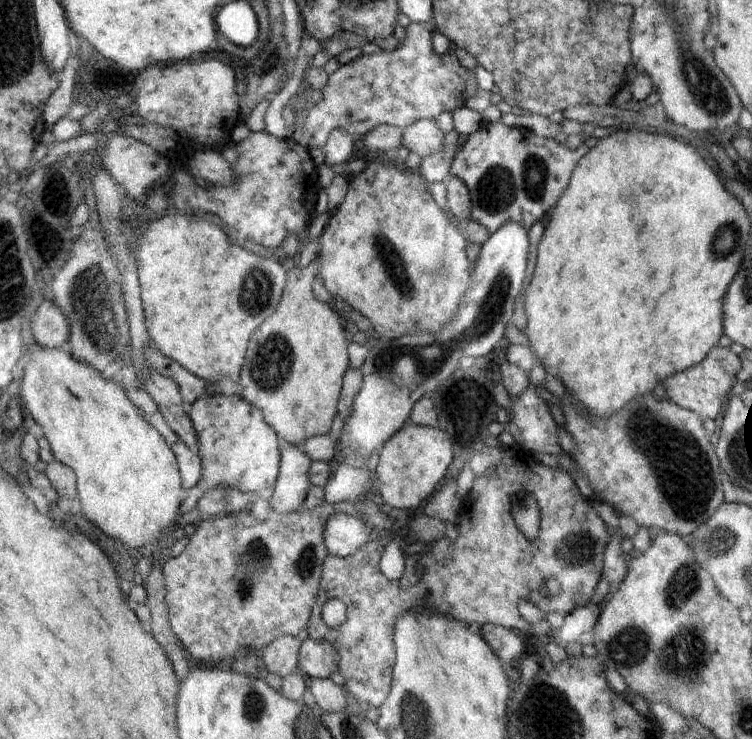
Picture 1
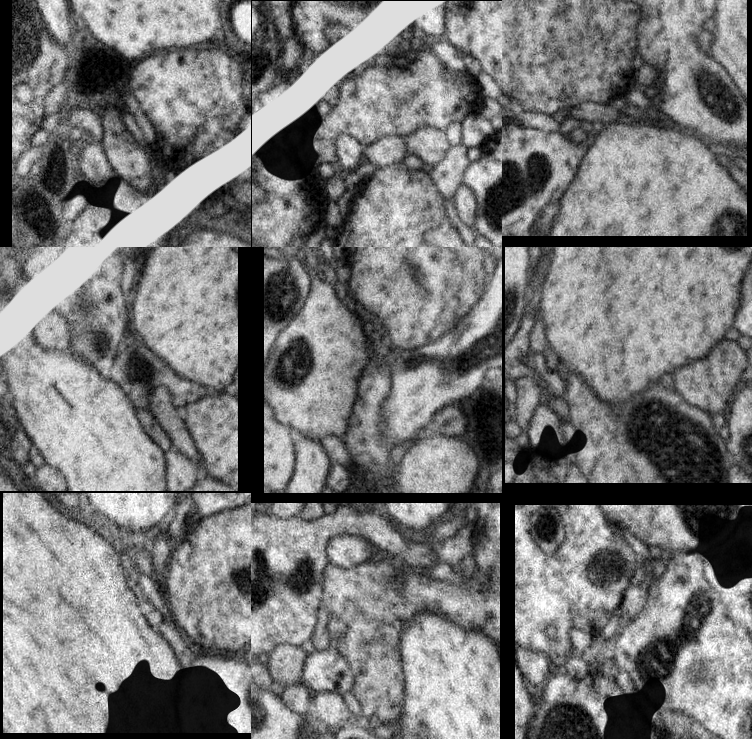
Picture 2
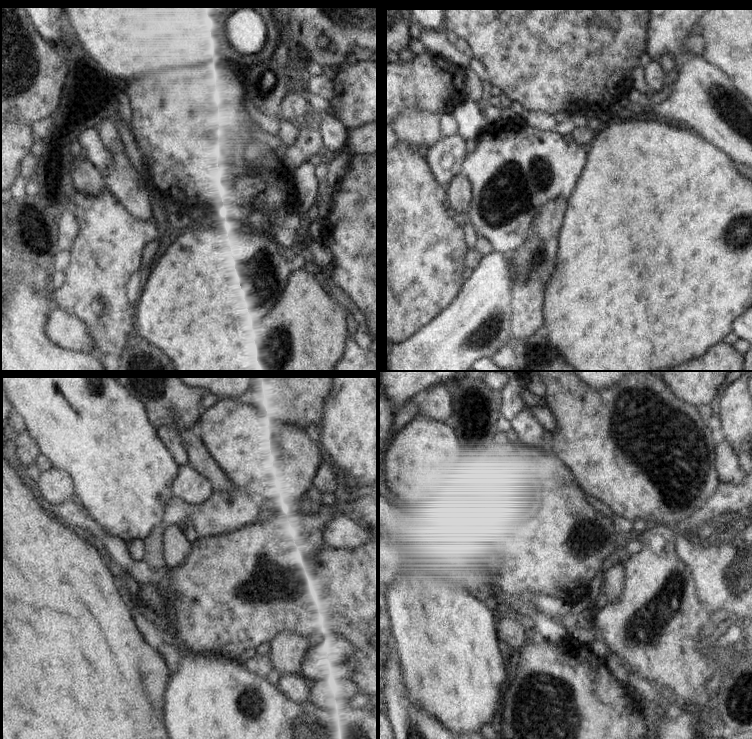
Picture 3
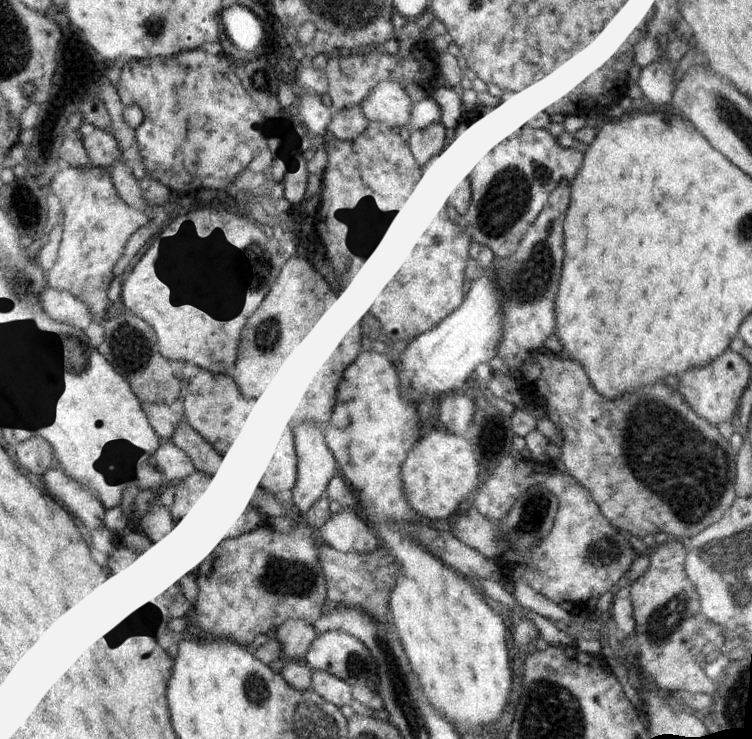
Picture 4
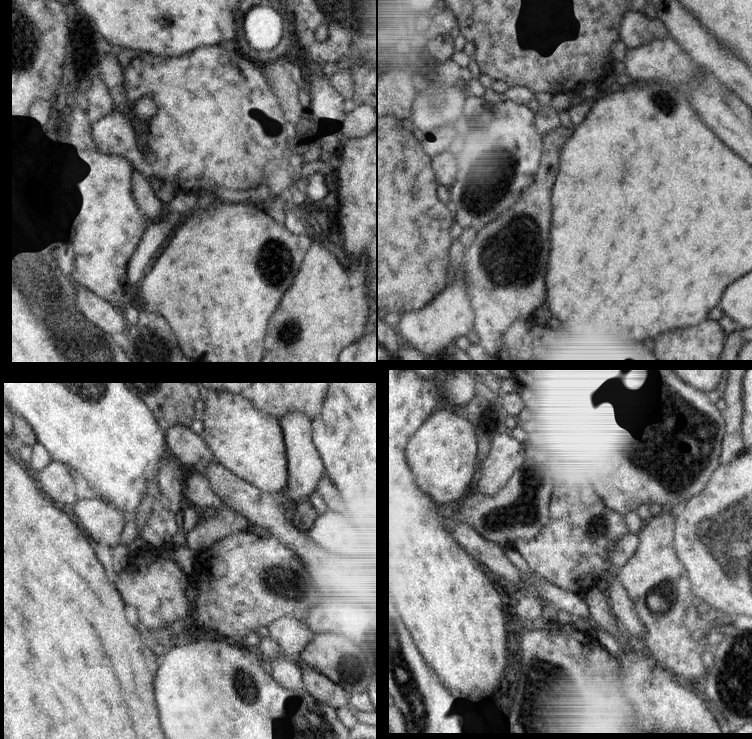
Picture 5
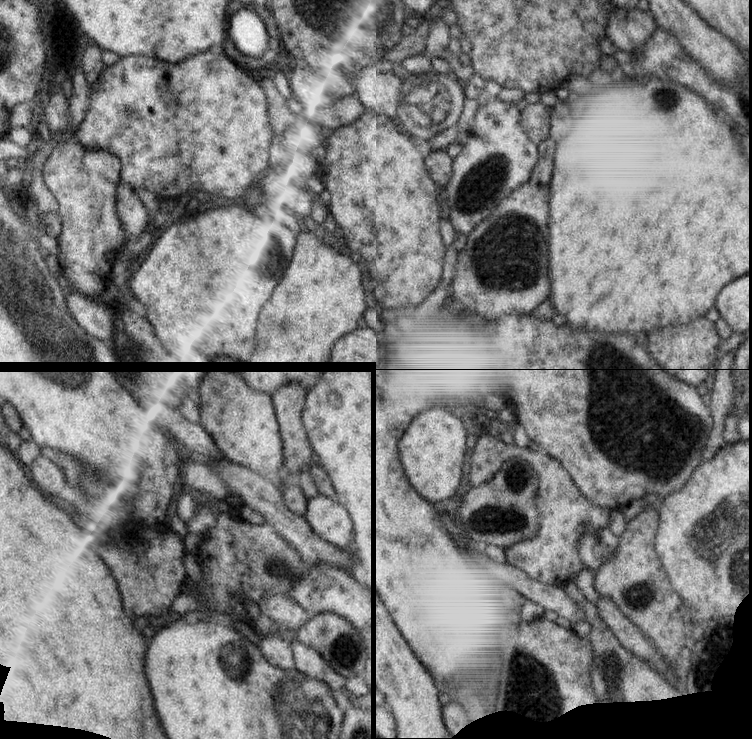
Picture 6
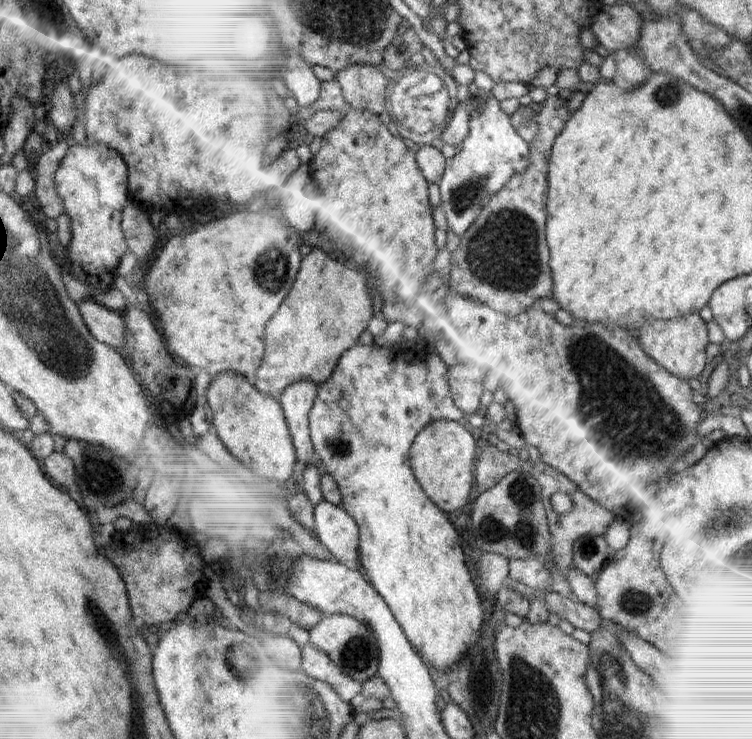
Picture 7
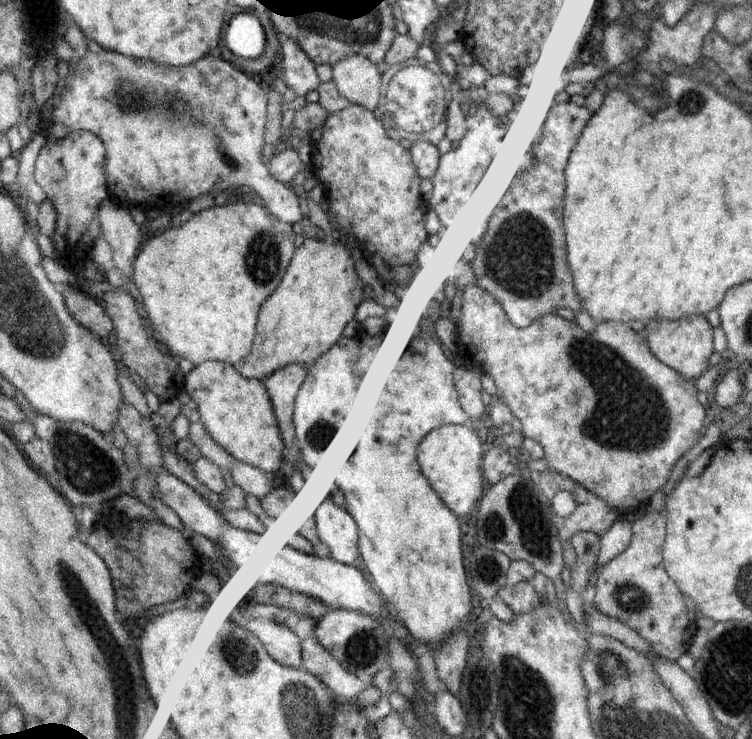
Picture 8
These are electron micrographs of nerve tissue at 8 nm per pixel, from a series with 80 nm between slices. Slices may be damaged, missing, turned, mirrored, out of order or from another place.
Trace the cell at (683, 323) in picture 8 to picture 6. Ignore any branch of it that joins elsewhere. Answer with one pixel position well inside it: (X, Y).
(687, 352)

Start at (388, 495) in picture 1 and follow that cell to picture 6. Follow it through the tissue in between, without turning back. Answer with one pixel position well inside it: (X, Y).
(433, 452)

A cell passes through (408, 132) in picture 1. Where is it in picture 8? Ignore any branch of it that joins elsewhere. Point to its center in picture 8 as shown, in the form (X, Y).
(358, 80)

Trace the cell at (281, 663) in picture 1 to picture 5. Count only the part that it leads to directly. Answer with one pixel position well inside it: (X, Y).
(293, 636)

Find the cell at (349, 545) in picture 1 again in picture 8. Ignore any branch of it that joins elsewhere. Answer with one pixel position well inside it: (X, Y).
(336, 526)

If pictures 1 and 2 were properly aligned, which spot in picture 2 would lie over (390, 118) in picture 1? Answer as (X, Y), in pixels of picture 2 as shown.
(401, 131)

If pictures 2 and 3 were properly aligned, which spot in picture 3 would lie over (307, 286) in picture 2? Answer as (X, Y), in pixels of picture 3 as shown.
(284, 275)

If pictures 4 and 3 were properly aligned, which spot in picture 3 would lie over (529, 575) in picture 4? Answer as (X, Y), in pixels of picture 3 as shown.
(517, 560)

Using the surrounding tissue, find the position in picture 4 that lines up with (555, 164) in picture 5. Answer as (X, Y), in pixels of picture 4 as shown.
(565, 183)

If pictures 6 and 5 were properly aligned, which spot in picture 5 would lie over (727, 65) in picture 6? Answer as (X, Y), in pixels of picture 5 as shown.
(729, 61)

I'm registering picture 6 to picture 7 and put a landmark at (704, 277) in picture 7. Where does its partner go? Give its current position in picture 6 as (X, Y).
(709, 275)

